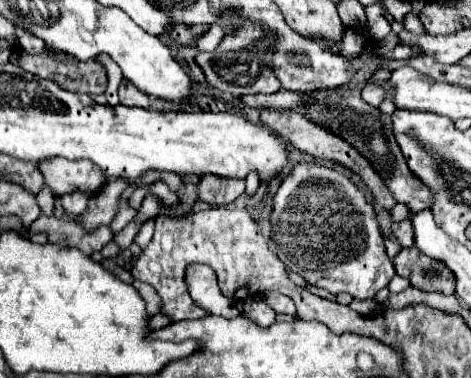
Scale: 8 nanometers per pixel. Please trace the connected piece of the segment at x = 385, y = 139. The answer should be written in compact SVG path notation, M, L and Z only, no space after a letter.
M360 55L360 59L354 63L354 67L358 69L358 73L350 81L350 87L348 87L352 93L346 93L344 89L320 89L320 91L308 93L314 99L314 103L308 105L304 113L308 115L308 119L332 129L336 135L340 135L348 143L352 143L382 175L384 183L388 185L392 195L400 203L406 203L410 207L410 211L432 209L432 191L428 191L428 187L424 187L424 183L420 183L420 179L416 179L412 175L412 171L408 171L408 163L406 163L406 159L394 139L394 133L392 133L390 115L380 113L376 107L370 107L368 103L364 103L360 97L360 87L364 87L364 81L372 77L372 65L366 59L366 55Z

